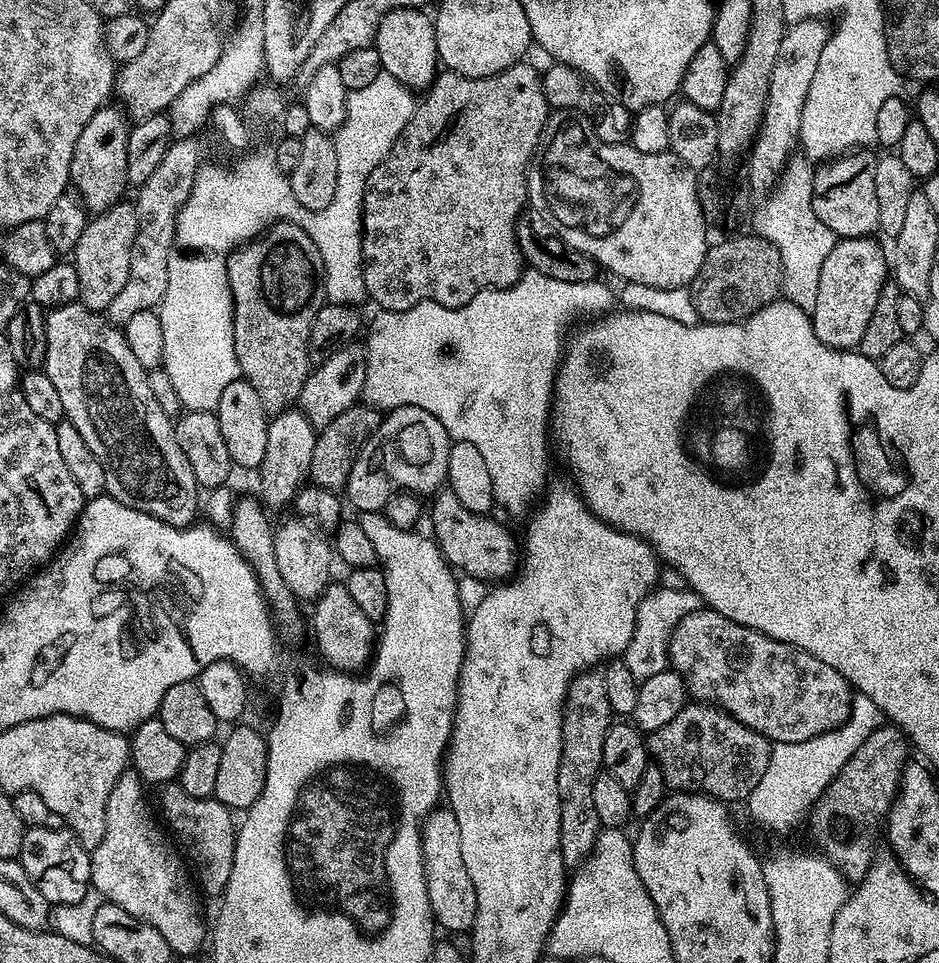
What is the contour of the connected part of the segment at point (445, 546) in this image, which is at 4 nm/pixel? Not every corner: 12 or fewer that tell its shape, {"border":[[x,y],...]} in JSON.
{"border":[[451,487],[430,536],[453,569],[485,582],[517,571],[518,540]]}

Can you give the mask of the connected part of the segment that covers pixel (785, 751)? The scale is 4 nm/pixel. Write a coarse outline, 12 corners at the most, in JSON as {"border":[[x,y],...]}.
{"border":[[859,694],[838,727],[772,744],[748,812],[788,832],[881,727]]}

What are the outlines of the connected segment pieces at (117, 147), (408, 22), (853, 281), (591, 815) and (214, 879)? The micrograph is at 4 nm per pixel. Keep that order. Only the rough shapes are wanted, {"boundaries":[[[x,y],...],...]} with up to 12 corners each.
{"boundaries":[[[100,108],[78,137],[70,184],[89,213],[125,199],[129,117]],[[418,8],[382,18],[380,67],[413,90],[438,75],[436,26]],[[867,236],[837,239],[810,315],[826,346],[859,349],[890,276]],[[601,673],[573,678],[558,766],[565,865],[592,852],[614,722]],[[179,782],[159,792],[163,823],[199,891],[219,897],[234,866],[238,820]]]}

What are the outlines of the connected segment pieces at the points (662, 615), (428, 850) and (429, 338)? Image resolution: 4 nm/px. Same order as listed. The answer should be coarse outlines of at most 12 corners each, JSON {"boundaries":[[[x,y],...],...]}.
{"boundaries":[[[687,586],[657,587],[636,607],[622,659],[637,681],[667,669],[669,638],[701,609]],[[451,808],[424,820],[426,894],[443,931],[467,933],[474,882]],[[528,268],[377,311],[363,403],[418,406],[523,517],[564,331],[617,307]]]}

